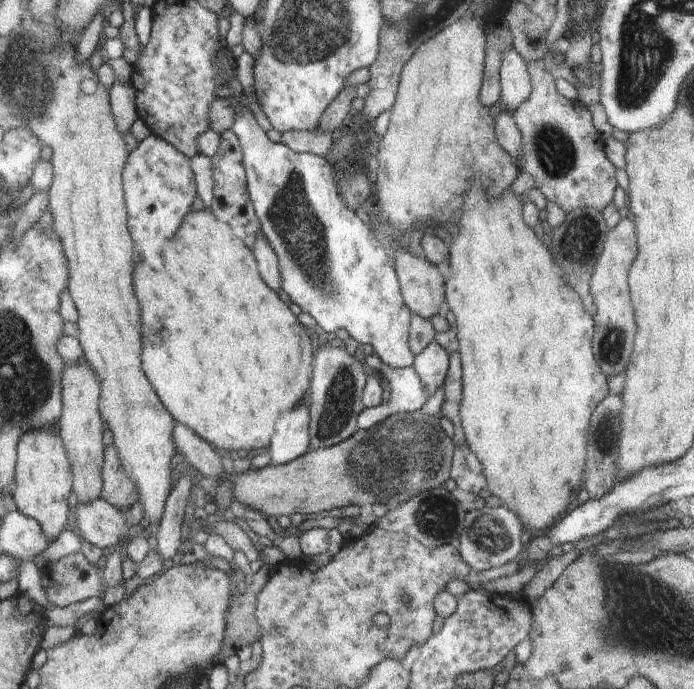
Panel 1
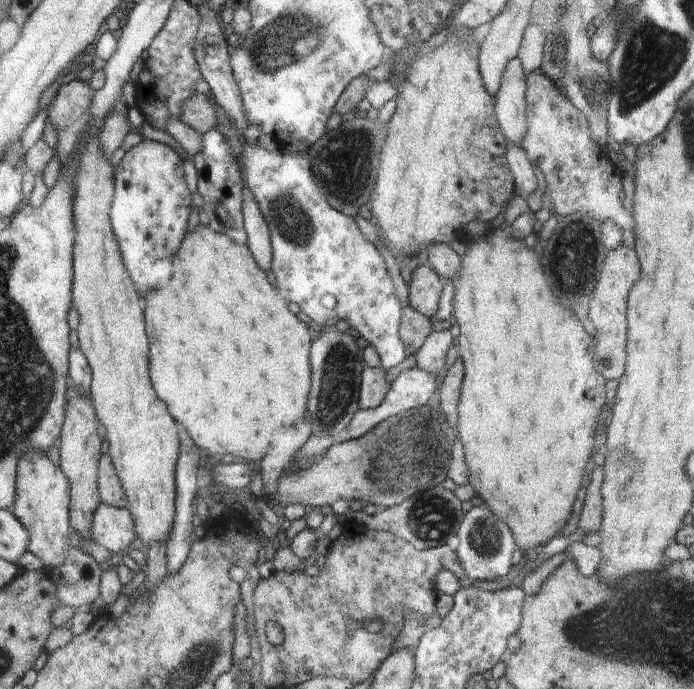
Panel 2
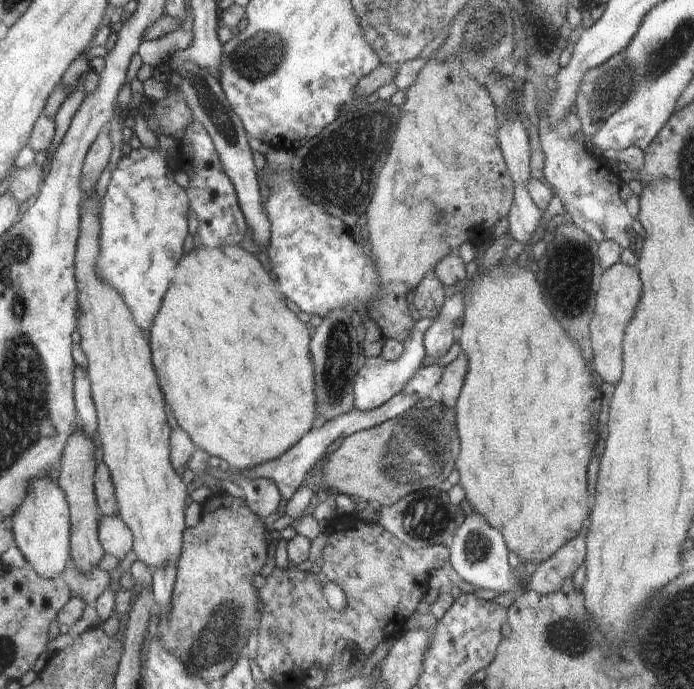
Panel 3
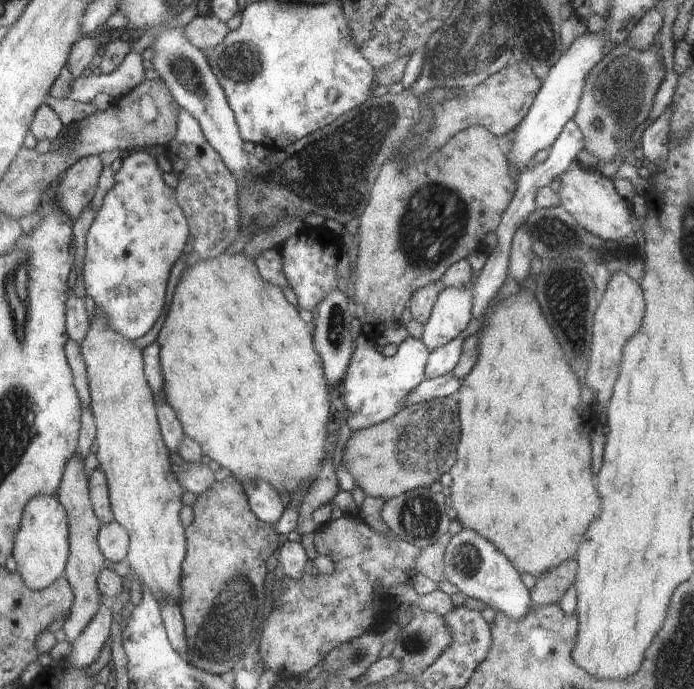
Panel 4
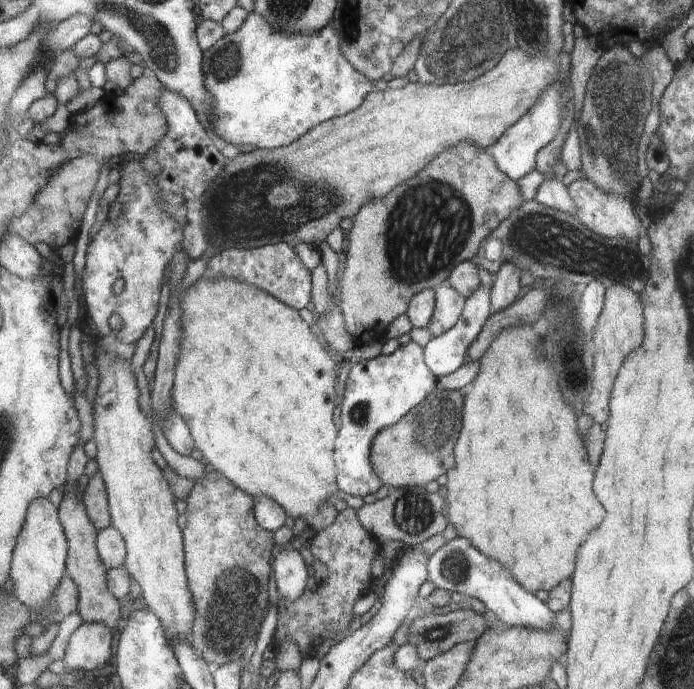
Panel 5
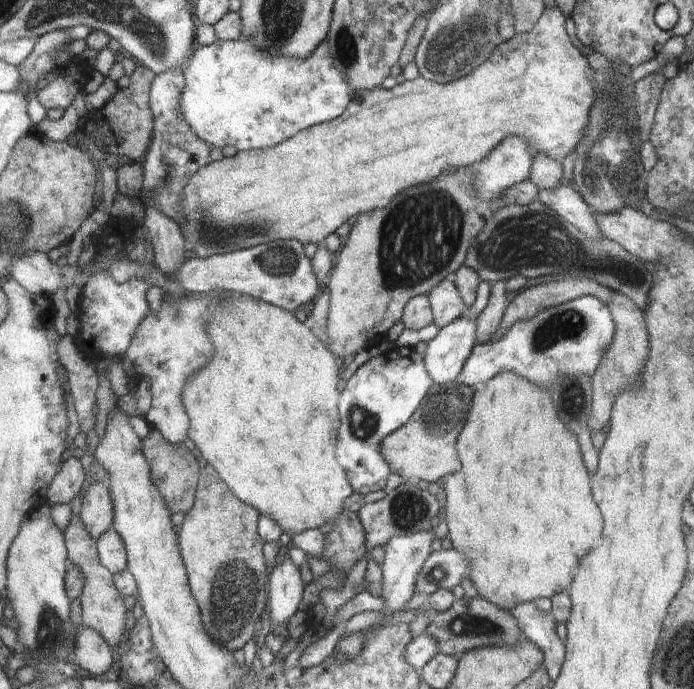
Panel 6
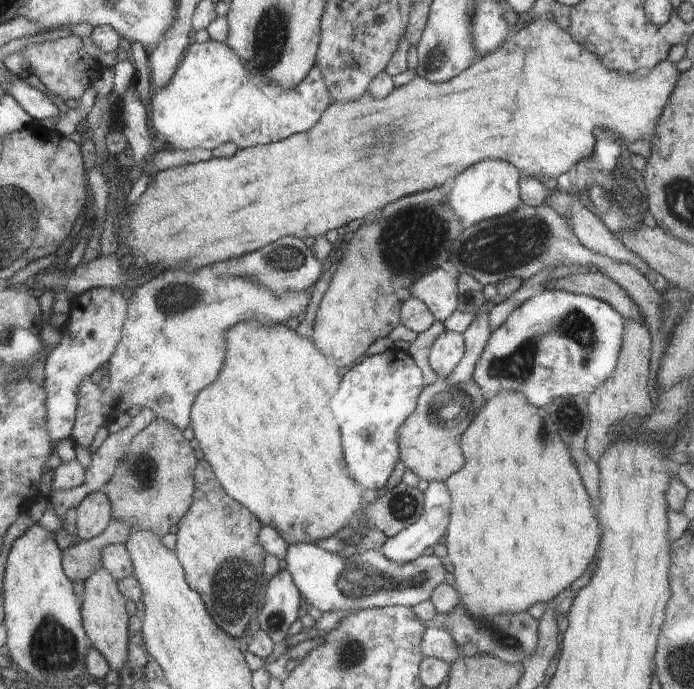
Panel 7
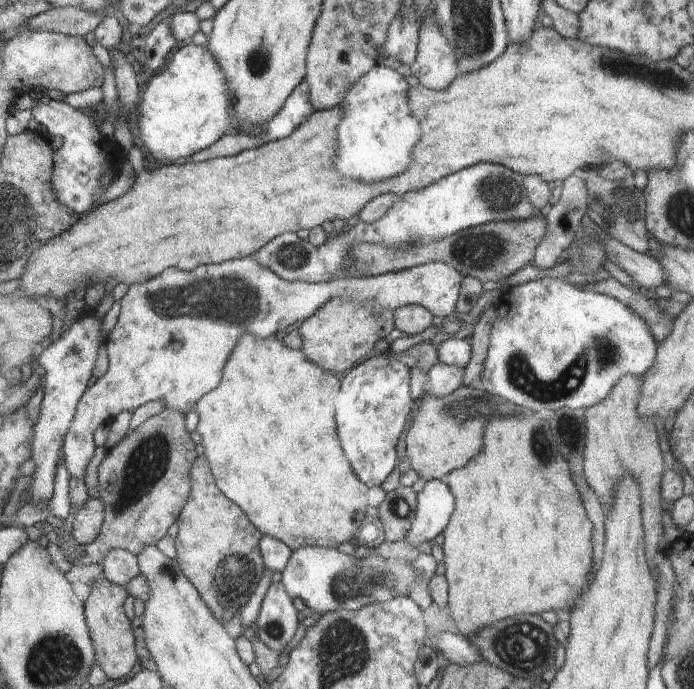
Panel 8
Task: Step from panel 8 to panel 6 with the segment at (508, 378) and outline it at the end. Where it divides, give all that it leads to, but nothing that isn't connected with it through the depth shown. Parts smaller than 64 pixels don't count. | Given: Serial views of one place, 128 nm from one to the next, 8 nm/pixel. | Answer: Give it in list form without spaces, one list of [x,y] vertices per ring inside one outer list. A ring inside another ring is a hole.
[[[596,296],[577,297],[538,312],[532,320],[520,320],[504,336],[477,344],[466,359],[458,382],[476,387],[493,380],[500,372],[514,372],[538,388],[549,388],[564,376],[593,376],[606,348],[614,339],[617,325],[608,305]]]

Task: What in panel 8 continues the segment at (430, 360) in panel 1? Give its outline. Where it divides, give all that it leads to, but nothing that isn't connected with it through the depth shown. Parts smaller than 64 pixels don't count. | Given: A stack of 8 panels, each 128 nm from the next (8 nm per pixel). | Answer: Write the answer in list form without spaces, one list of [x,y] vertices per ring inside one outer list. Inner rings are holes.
[[[254,257],[236,258],[224,263],[202,265],[194,270],[183,271],[169,268],[148,282],[131,285],[121,300],[121,313],[110,333],[107,348],[110,356],[108,372],[97,380],[80,402],[78,416],[74,420],[70,434],[66,436],[64,450],[71,476],[86,478],[90,462],[96,454],[96,433],[102,425],[110,423],[122,411],[135,412],[149,402],[162,400],[166,408],[186,412],[195,410],[202,396],[213,391],[221,383],[225,364],[237,347],[238,340],[248,332],[256,338],[275,336],[280,330],[289,330],[304,323],[330,300],[374,300],[382,308],[403,307],[408,304],[429,309],[434,316],[445,321],[455,316],[456,297],[459,295],[462,274],[449,264],[432,261],[395,273],[378,276],[337,278],[323,283],[288,282],[276,276],[272,270],[258,264]]]

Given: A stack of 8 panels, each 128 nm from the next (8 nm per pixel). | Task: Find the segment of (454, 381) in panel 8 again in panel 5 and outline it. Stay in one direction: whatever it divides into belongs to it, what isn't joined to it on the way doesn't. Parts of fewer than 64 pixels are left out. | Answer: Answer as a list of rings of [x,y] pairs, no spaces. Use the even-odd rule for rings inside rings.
[[[502,264],[493,276],[490,291],[491,310],[496,313],[504,310],[516,301],[521,290],[520,274],[522,270],[514,264]]]

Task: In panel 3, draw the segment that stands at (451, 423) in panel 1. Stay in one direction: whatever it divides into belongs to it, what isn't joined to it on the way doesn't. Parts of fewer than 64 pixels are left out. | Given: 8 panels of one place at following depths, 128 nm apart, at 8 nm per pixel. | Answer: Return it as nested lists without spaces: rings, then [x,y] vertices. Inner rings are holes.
[[[460,351],[455,360],[450,362],[446,368],[443,368],[442,378],[438,381],[438,388],[442,392],[441,402],[448,404],[450,408],[456,406],[465,377],[468,375],[469,357]]]

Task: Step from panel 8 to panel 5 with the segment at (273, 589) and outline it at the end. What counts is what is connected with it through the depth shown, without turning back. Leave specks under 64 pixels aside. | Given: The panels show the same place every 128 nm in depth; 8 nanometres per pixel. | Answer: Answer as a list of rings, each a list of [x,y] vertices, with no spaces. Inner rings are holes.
[[[280,548],[274,558],[274,578],[280,598],[296,600],[306,590],[311,570],[304,564],[300,552],[293,548]]]

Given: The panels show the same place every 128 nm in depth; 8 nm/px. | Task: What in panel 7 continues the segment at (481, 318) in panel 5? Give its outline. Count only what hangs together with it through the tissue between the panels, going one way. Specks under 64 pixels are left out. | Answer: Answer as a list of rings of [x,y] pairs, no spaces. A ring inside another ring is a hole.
[[[457,331],[442,332],[428,351],[428,362],[432,371],[446,379],[456,370],[465,355],[464,336]]]

